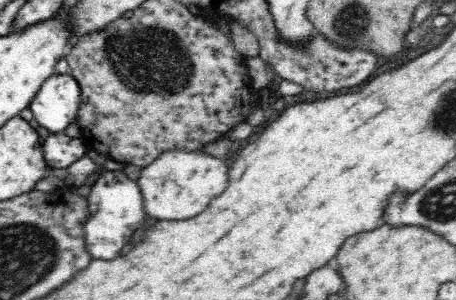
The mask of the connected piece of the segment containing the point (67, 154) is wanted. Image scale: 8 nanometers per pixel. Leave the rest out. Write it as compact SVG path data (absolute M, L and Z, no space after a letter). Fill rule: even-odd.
M58 133L50 134L42 143L48 169L66 169L85 156L86 147L80 138Z

